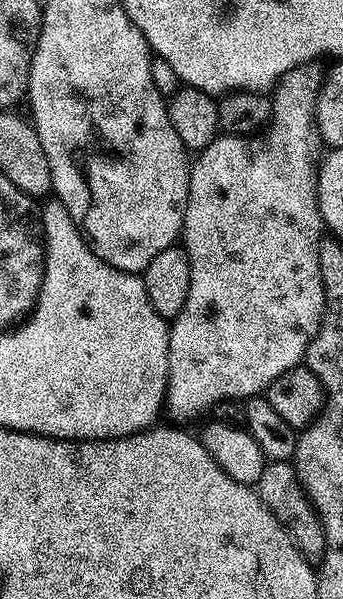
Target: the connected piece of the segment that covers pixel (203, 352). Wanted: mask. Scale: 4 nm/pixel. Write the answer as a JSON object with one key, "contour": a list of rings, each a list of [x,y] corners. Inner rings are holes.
{"contour":[[[311,63],[309,65],[301,65],[292,71],[288,71],[277,85],[272,90],[272,100],[270,102],[270,119],[268,124],[261,130],[260,135],[247,135],[245,137],[235,137],[233,135],[219,135],[214,138],[214,142],[208,148],[201,150],[197,154],[198,158],[193,158],[190,167],[190,190],[188,191],[188,203],[182,215],[182,236],[181,240],[184,242],[184,248],[188,259],[190,260],[190,270],[192,271],[192,283],[188,291],[188,299],[184,303],[184,307],[180,311],[178,317],[173,318],[169,322],[170,338],[168,339],[168,375],[166,376],[166,400],[164,402],[165,412],[171,413],[175,417],[175,422],[186,423],[182,421],[194,421],[201,413],[209,414],[214,406],[219,405],[222,401],[242,401],[251,397],[257,397],[265,394],[266,388],[280,375],[284,375],[284,371],[288,371],[293,365],[299,364],[306,356],[306,349],[310,345],[310,340],[316,335],[317,329],[320,327],[322,313],[325,311],[325,293],[322,281],[320,279],[320,255],[318,254],[318,247],[324,240],[324,226],[322,224],[322,216],[320,215],[320,207],[318,206],[318,171],[320,168],[320,158],[324,153],[324,146],[322,144],[322,136],[318,134],[318,121],[314,116],[316,115],[316,107],[318,106],[318,93],[322,89],[322,78],[324,76],[323,66],[318,63]]]}

